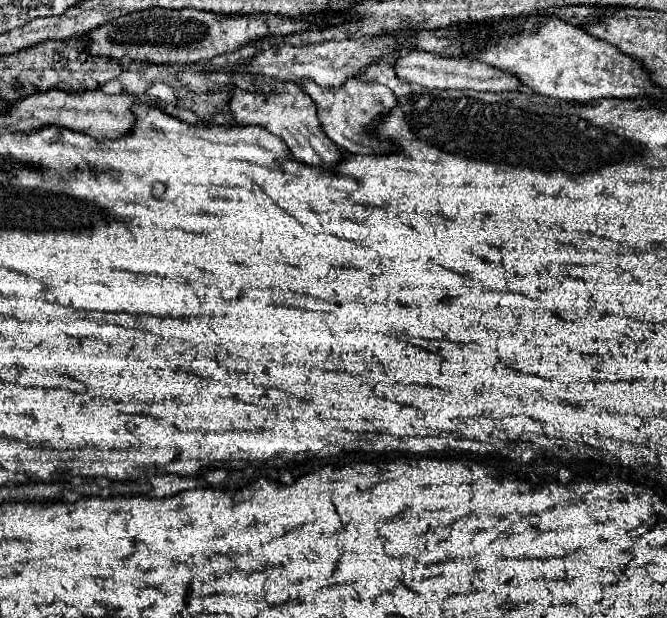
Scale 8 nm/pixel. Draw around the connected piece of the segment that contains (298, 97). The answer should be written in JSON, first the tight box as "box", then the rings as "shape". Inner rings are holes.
{"box":[229,82,343,166],"shape":[[[271,82],[271,86],[275,90],[273,94],[261,94],[261,92],[249,94],[245,90],[235,90],[231,94],[231,102],[229,102],[235,122],[241,126],[251,126],[251,124],[263,126],[269,132],[277,134],[287,144],[291,156],[299,162],[305,162],[311,166],[333,166],[333,164],[341,162],[343,152],[323,132],[321,122],[315,112],[315,102],[299,86],[295,86],[291,82],[287,82],[287,86],[281,82]]]}

